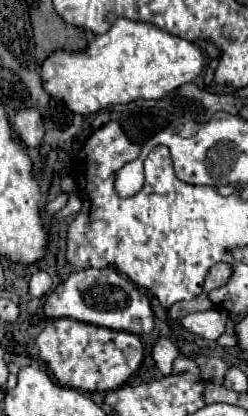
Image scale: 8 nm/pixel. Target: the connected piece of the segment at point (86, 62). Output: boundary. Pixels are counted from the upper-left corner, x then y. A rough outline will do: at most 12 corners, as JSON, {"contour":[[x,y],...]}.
{"contour":[[117,18],[43,88],[77,114],[161,100],[193,82],[195,42]]}

